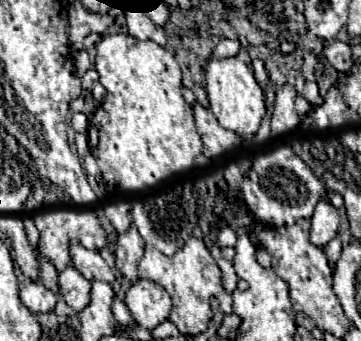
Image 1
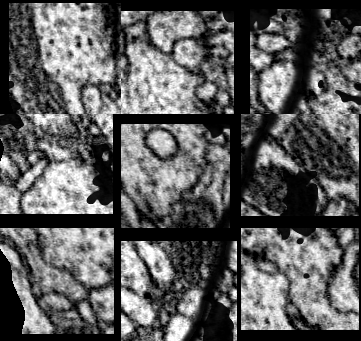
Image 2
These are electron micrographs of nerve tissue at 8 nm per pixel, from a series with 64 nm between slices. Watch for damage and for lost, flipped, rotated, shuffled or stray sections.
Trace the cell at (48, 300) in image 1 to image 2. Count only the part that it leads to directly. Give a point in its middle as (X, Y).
(57, 302)

